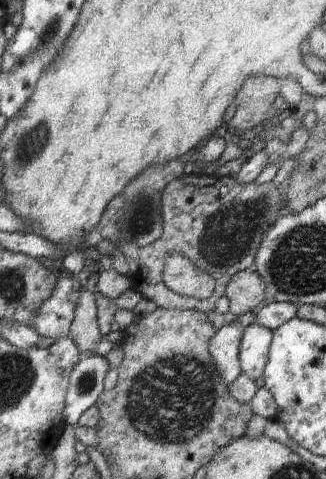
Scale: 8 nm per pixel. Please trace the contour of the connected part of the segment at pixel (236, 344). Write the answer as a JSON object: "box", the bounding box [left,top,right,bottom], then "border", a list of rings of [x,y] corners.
{"box":[209,323,242,385],"border":[[[233,323],[218,330],[209,343],[214,365],[226,385],[230,385],[242,373],[239,360],[242,334],[242,327]]]}

